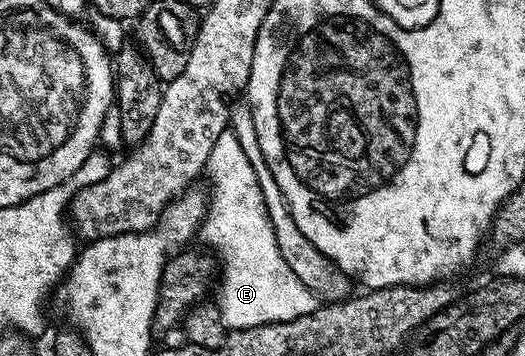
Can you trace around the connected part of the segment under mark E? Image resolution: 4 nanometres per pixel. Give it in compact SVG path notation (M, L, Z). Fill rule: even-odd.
M219 145L210 154L208 171L209 174L218 176L215 177L210 191L208 190L208 206L206 218L203 219L200 228L200 239L211 247L209 250L215 256L218 254L222 258L222 267L220 263L222 288L218 291L216 302L224 317L224 325L230 331L239 331L269 323L292 321L296 317L312 313L320 306L320 300L307 289L304 281L300 281L300 277L296 277L296 273L292 273L292 269L288 269L288 261L280 257L280 245L276 245L276 233L272 233L272 221L264 205L264 195L260 193L260 185L256 181L256 173L251 169L248 157L234 149L229 151L225 145Z

